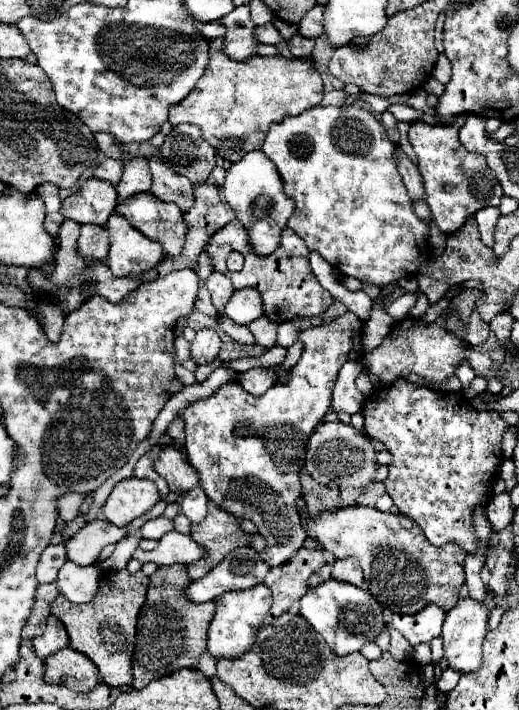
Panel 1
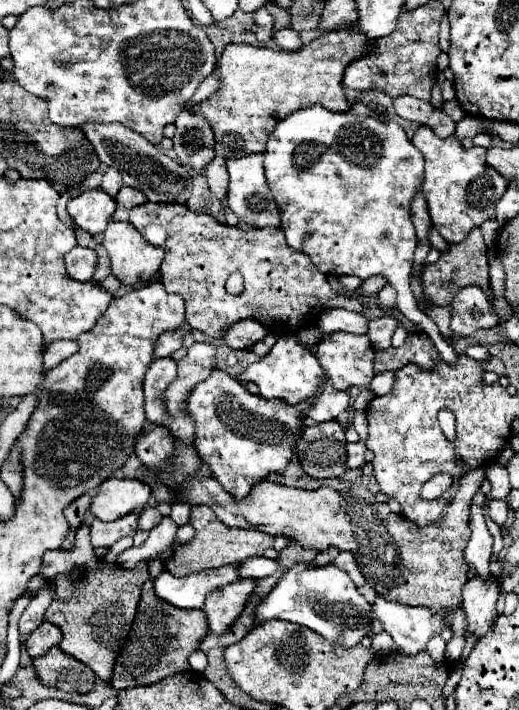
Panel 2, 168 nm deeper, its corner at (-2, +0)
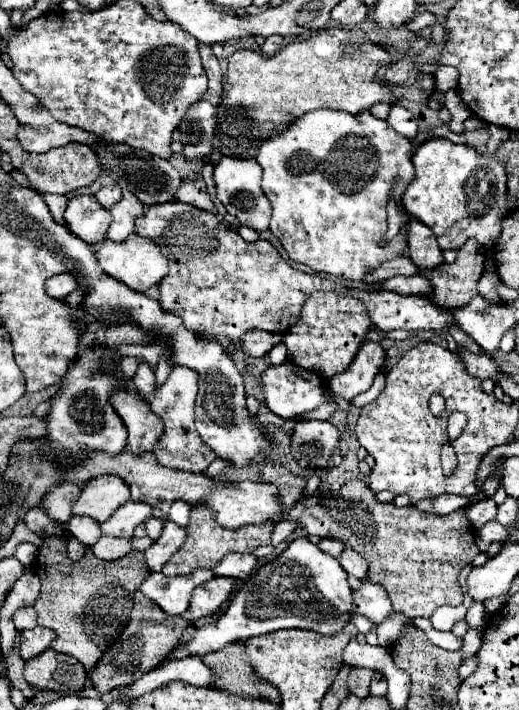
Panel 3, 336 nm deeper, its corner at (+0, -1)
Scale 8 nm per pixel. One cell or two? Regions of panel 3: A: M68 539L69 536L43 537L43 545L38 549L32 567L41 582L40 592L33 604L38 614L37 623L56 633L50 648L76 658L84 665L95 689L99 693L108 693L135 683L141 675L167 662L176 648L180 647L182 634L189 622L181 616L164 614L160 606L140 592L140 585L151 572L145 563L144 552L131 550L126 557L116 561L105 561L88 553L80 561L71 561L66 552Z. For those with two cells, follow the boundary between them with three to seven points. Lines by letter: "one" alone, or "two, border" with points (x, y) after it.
A: two, border (138, 589), (133, 593), (130, 617), (123, 631), (110, 643), (95, 666), (87, 672)

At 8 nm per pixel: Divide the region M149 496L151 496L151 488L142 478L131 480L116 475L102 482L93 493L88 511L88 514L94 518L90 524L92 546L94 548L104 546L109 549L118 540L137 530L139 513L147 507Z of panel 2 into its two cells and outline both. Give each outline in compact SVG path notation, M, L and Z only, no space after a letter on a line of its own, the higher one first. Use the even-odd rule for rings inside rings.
M107 478L93 493L88 514L102 522L113 522L133 511L143 511L151 496L151 488L142 478Z
M139 511L126 514L126 517L118 518L113 522L102 522L102 520L92 519L90 524L91 543L94 548L104 546L111 548L118 540L131 535L133 530L137 530Z

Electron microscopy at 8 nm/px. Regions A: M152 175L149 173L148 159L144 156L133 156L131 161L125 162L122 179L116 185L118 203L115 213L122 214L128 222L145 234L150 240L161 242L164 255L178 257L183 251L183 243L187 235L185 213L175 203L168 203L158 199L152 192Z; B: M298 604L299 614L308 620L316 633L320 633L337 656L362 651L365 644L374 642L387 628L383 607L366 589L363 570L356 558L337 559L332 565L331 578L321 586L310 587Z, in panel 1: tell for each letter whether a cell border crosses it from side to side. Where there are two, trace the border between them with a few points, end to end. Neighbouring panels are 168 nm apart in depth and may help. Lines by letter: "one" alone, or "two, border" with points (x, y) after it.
A: two, border (150, 191), (133, 193), (119, 201)
B: two, border (331, 578), (348, 583), (364, 587)

